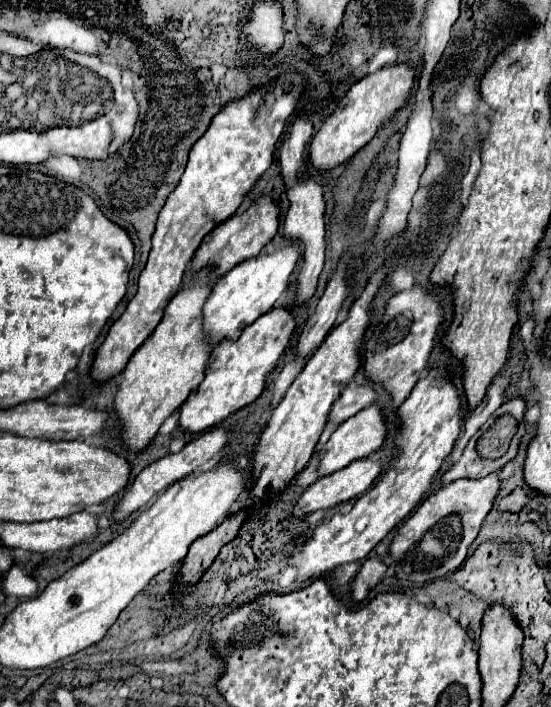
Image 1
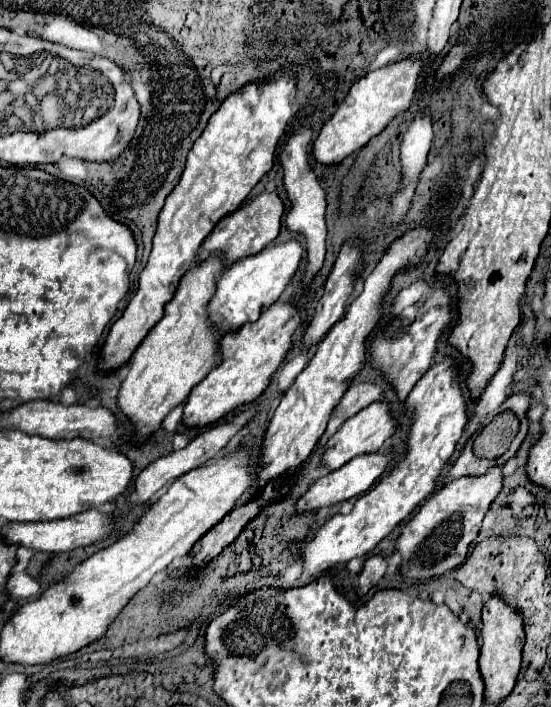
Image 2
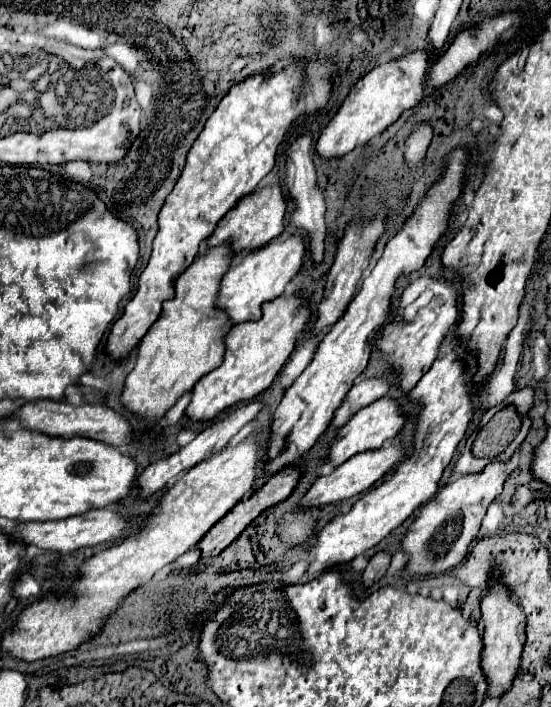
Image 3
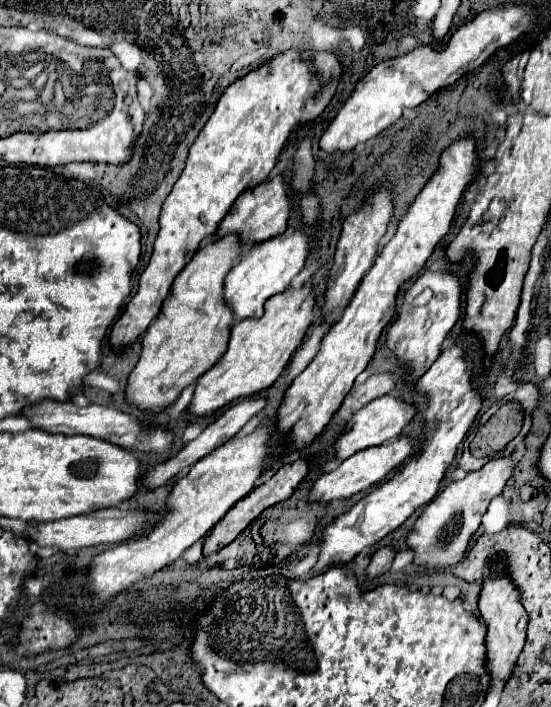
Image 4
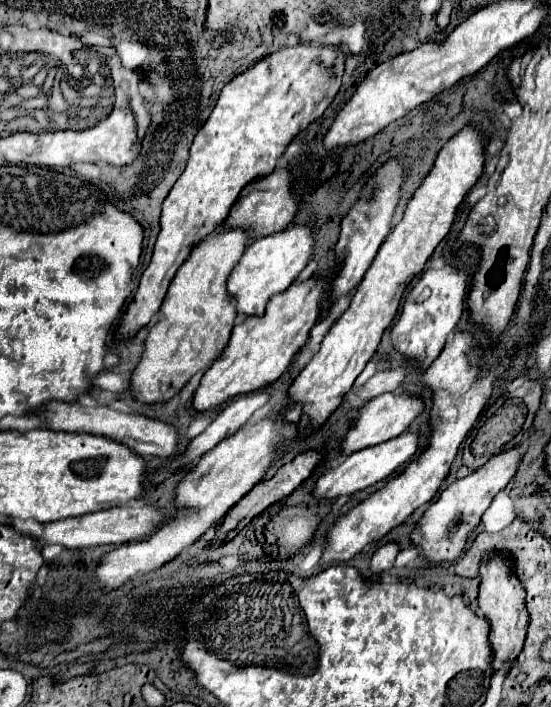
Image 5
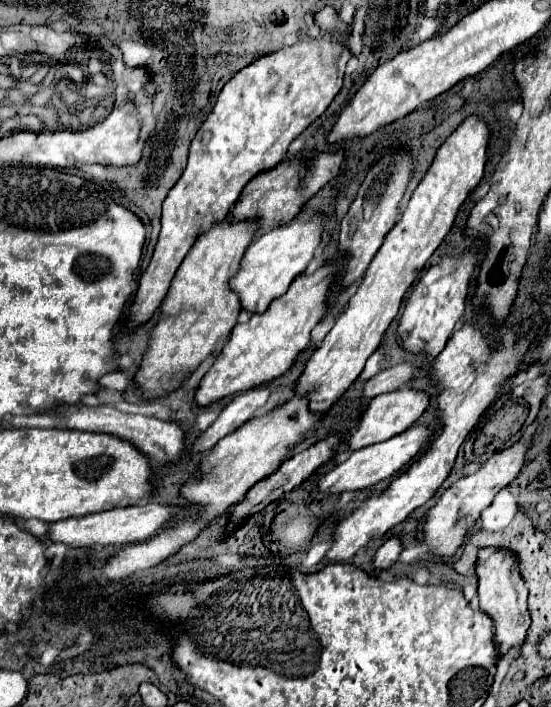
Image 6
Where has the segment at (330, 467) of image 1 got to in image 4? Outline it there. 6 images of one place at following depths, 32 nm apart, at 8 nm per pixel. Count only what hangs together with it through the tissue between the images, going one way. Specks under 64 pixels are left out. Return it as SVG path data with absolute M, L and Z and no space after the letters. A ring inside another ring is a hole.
M390 394L372 400L370 404L360 408L354 414L354 418L348 422L348 428L346 428L344 436L336 442L336 456L346 460L348 456L352 456L358 450L364 450L364 448L370 448L370 446L378 446L378 444L382 444L382 442L386 442L390 438L400 436L404 426L408 426L412 422L414 414L416 414L416 406L414 404L410 404L410 402L402 400L402 398L394 398Z

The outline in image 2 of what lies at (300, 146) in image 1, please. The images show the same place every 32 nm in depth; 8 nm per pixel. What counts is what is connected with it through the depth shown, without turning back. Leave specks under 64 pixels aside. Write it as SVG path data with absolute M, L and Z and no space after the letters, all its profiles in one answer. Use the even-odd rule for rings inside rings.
M298 128L282 148L282 166L284 166L284 186L288 192L288 198L292 202L292 210L286 218L286 226L292 232L300 232L306 238L306 248L308 248L308 266L304 280L310 282L314 274L320 270L324 262L324 238L326 238L326 222L324 222L324 212L326 212L326 200L324 200L324 190L318 186L316 174L310 164L310 146L312 146L312 130L308 128Z

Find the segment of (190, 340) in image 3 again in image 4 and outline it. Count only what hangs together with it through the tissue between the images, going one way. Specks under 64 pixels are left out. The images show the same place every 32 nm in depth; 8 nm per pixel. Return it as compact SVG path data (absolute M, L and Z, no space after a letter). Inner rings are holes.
M236 234L218 240L210 236L174 278L170 296L164 300L156 322L144 336L140 360L128 376L126 396L142 410L158 412L172 404L188 384L212 368L226 352L234 314L224 300L224 278L242 254L240 242L242 238Z

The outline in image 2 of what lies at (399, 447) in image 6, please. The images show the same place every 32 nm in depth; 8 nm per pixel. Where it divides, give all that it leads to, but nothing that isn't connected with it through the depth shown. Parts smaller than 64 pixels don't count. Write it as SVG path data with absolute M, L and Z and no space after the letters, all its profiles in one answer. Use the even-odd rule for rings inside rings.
M388 450L388 452L384 452L384 454L372 452L372 454L362 454L362 456L352 458L352 460L346 462L342 468L332 470L332 472L330 472L328 476L324 476L324 478L318 478L318 480L308 488L308 492L298 500L296 510L298 510L298 512L318 510L318 508L332 506L332 504L336 504L336 502L348 500L348 498L352 498L352 496L364 494L364 492L382 476L382 472L388 468L388 464L390 464L394 458L396 458L396 452L394 452L394 450Z

